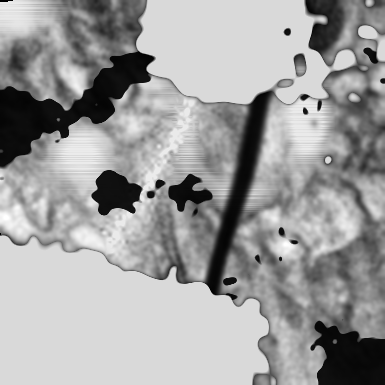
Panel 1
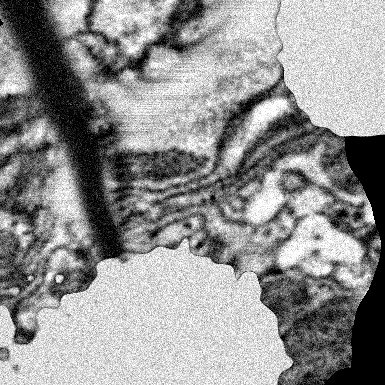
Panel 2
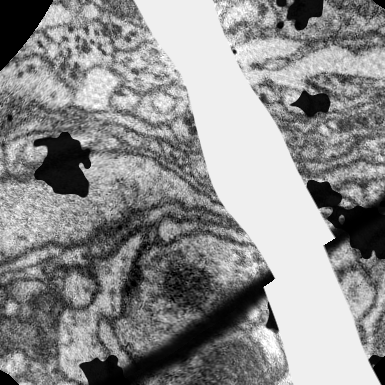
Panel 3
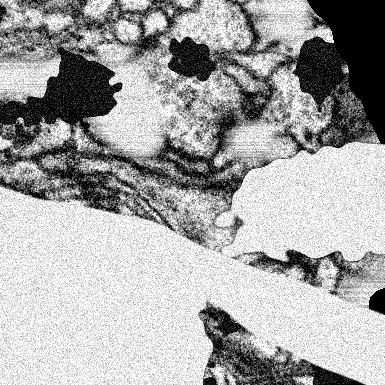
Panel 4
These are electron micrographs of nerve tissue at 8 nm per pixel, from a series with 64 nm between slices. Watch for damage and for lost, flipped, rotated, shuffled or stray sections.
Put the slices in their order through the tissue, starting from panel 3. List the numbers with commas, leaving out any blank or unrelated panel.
3, 1, 4, 2

